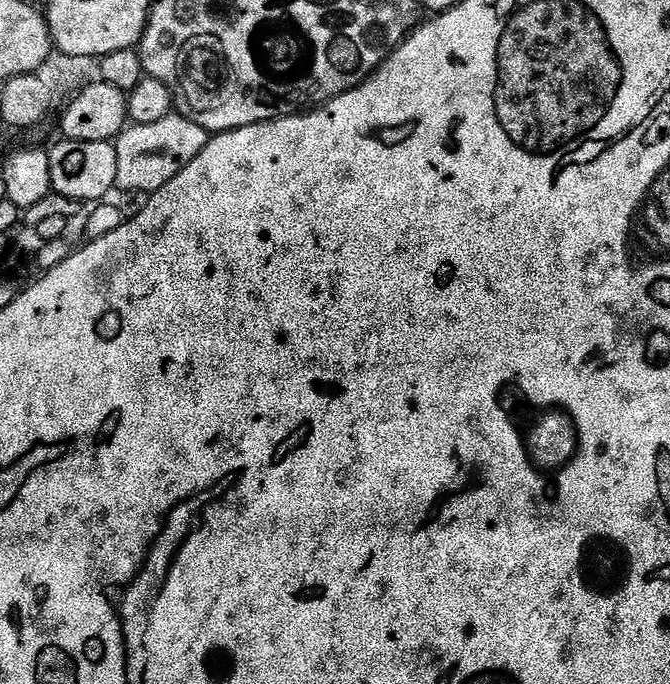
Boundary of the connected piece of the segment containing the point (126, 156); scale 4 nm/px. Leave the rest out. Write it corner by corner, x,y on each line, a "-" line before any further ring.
173,114
162,118
162,122
132,124
116,137
114,143
118,154
118,178
116,188
124,192
157,192
174,174
178,174
200,151
208,145
210,133
198,122
185,116

